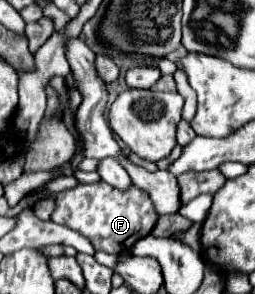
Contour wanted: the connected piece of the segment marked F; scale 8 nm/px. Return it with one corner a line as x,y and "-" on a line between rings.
106,182
78,184
56,194
54,204
56,208
50,218
52,222
80,232
82,236
90,238
96,250
104,250
108,254
128,252
140,238
148,236
158,222
158,214
148,192
136,188
134,184
128,190
118,190

